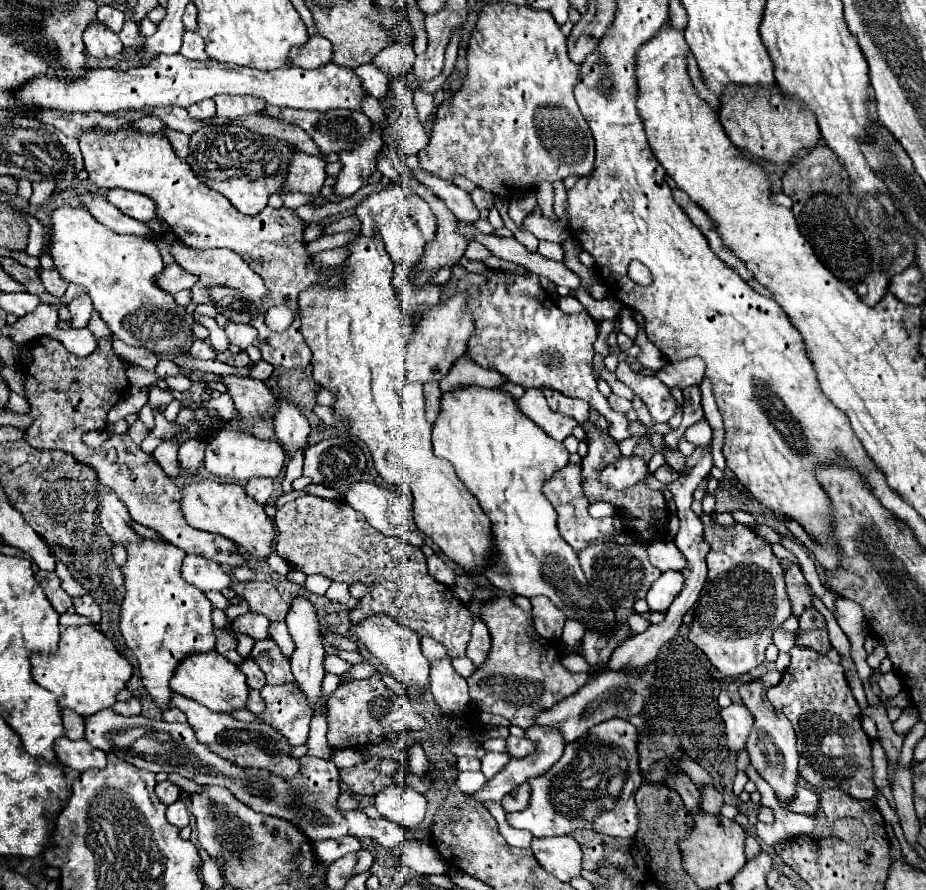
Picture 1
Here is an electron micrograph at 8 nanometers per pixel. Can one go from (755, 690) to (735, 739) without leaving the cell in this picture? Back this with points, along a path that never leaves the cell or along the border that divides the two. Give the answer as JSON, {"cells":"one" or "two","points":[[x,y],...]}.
{"cells":"two","points":[[742,703],[749,709],[749,712],[751,712],[754,718],[753,729],[751,730],[749,737],[747,738],[746,747]]}

